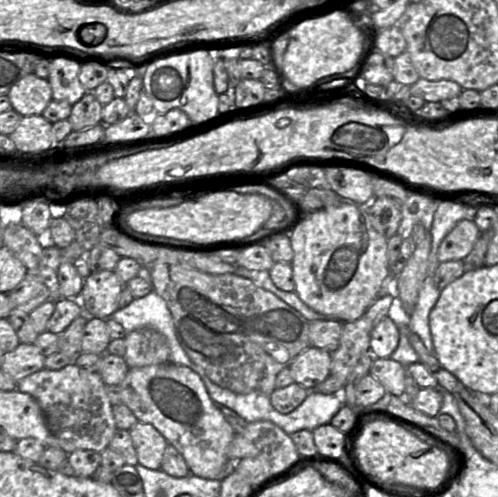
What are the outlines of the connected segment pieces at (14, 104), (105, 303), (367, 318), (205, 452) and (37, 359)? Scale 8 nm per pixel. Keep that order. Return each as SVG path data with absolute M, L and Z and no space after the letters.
M34 73L27 74L14 83L7 96L11 109L22 117L42 115L53 100L49 81Z
M102 270L84 279L79 301L86 315L111 318L118 310L118 299L125 284L114 271Z
M378 297L357 320L344 322L338 348L331 353L331 374L346 380L361 356L370 349L370 334L375 325L388 315L393 297Z
M165 363L130 368L120 383L121 401L136 416L139 422L153 425L185 459L190 474L206 479L222 481L222 475L235 462L230 462L227 449L235 432L218 406L209 396L201 377L183 365Z
M20 343L3 356L1 370L16 382L44 368L44 356L34 343Z

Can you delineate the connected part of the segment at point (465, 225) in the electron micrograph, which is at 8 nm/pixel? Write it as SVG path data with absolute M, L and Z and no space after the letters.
M472 218L458 222L439 246L439 262L463 260L472 251L480 234L481 232Z

